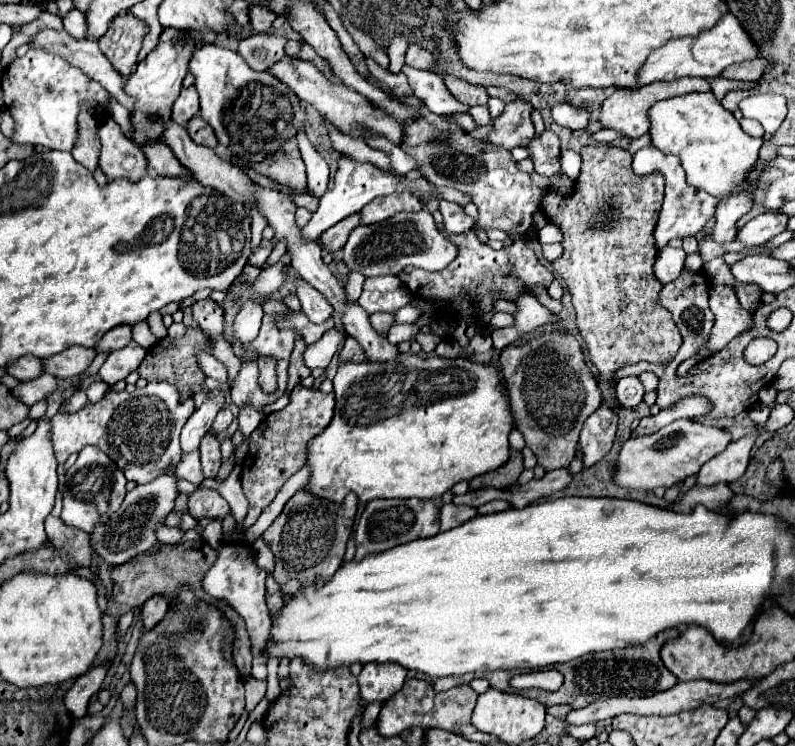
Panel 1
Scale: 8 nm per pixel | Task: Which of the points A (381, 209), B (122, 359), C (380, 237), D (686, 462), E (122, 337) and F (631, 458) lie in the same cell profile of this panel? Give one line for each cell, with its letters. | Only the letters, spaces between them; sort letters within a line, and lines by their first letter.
A
B
C
D F
E

